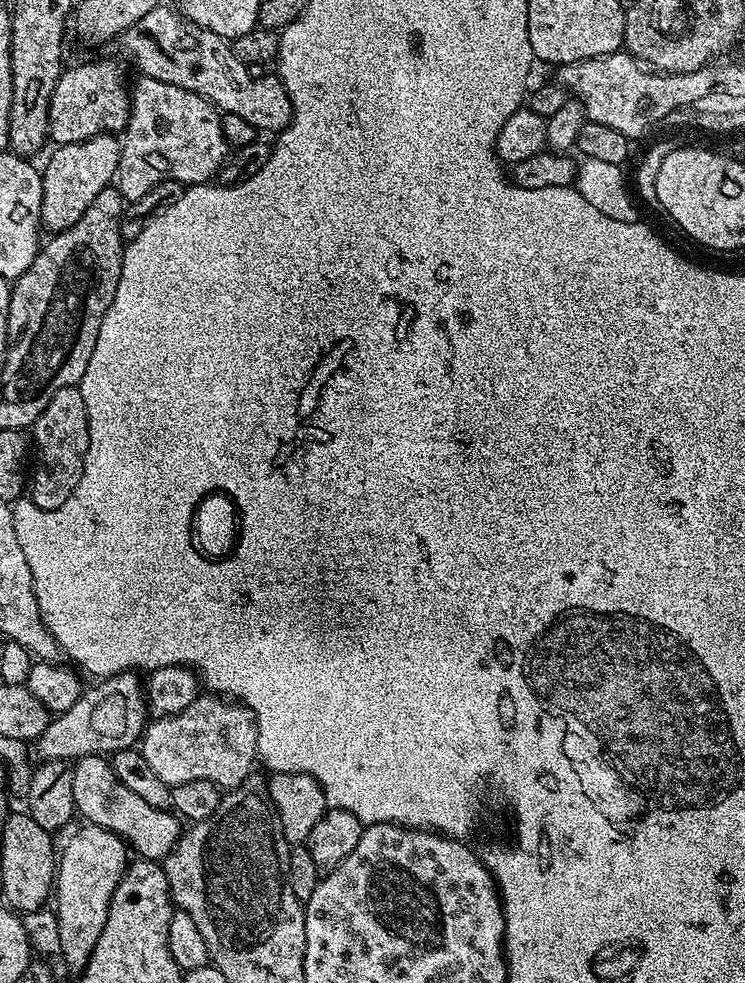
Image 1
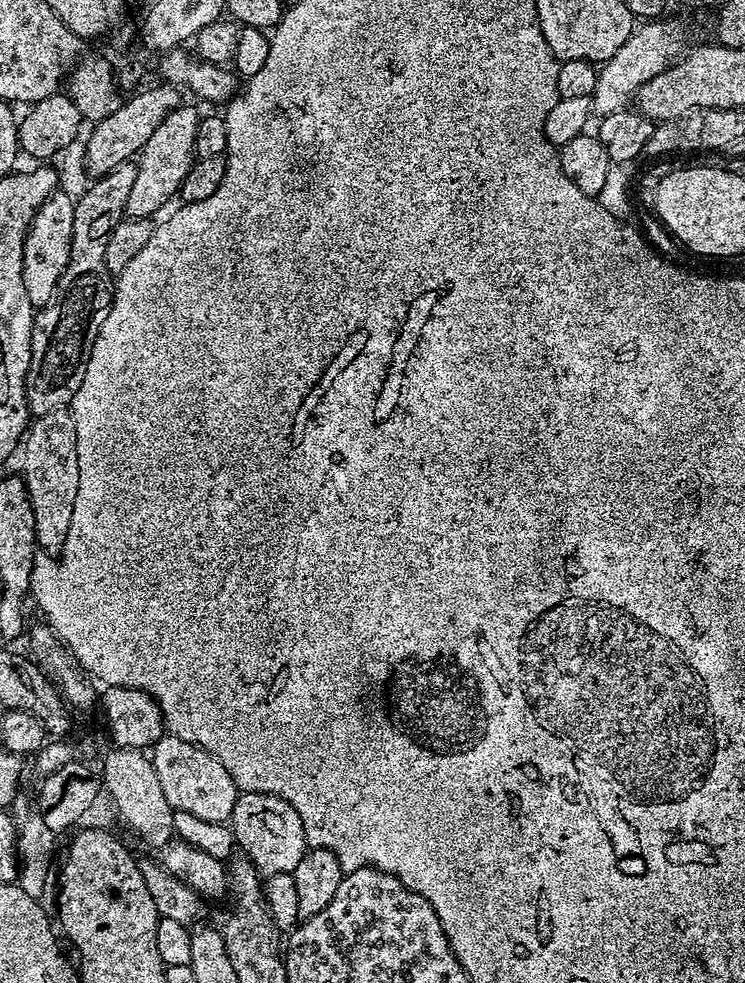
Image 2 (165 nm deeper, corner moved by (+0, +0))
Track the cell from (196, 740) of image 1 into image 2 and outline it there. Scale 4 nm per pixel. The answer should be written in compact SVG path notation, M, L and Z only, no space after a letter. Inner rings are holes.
M166 734L151 748L150 759L158 774L162 794L166 794L166 802L170 802L175 811L195 814L206 822L223 824L231 821L238 789L230 770L226 770L214 754L182 738Z

